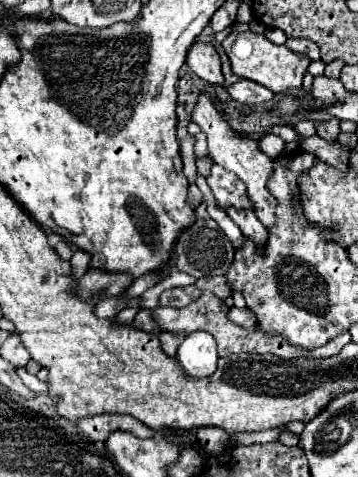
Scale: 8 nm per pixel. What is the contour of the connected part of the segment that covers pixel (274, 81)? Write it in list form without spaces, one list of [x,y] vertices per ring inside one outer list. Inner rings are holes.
[[[252,31],[230,33],[222,41],[222,47],[224,47],[226,55],[230,57],[232,71],[238,77],[256,81],[256,83],[268,87],[274,93],[282,93],[282,91],[292,89],[292,87],[300,87],[302,85],[302,77],[304,77],[304,73],[308,69],[308,63],[310,63],[310,59],[306,55],[292,53],[286,45],[274,45],[264,35],[256,35]]]

